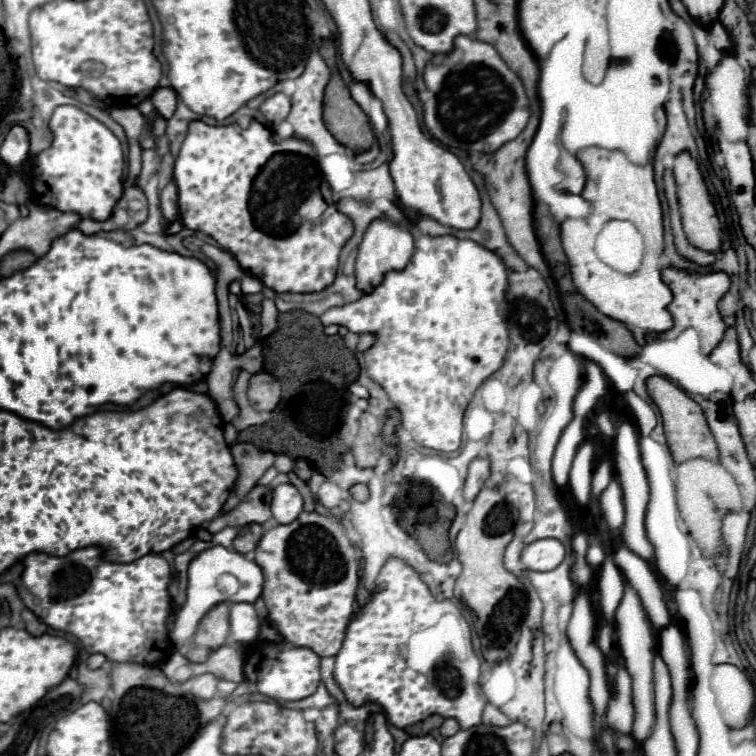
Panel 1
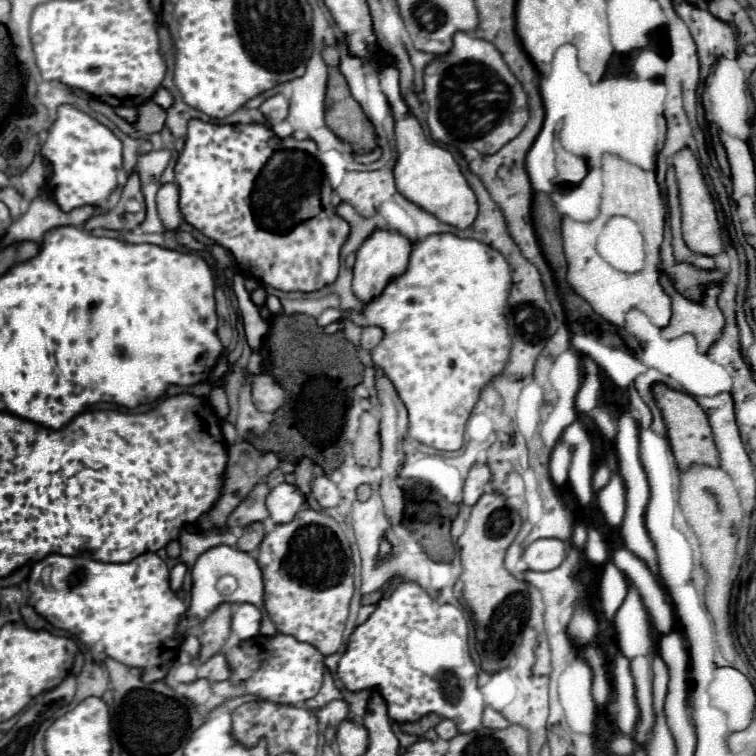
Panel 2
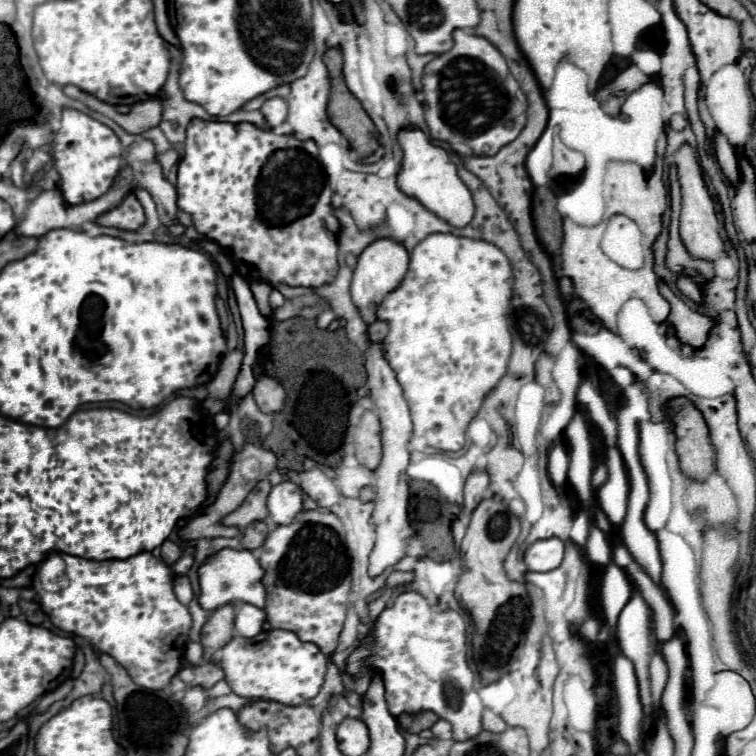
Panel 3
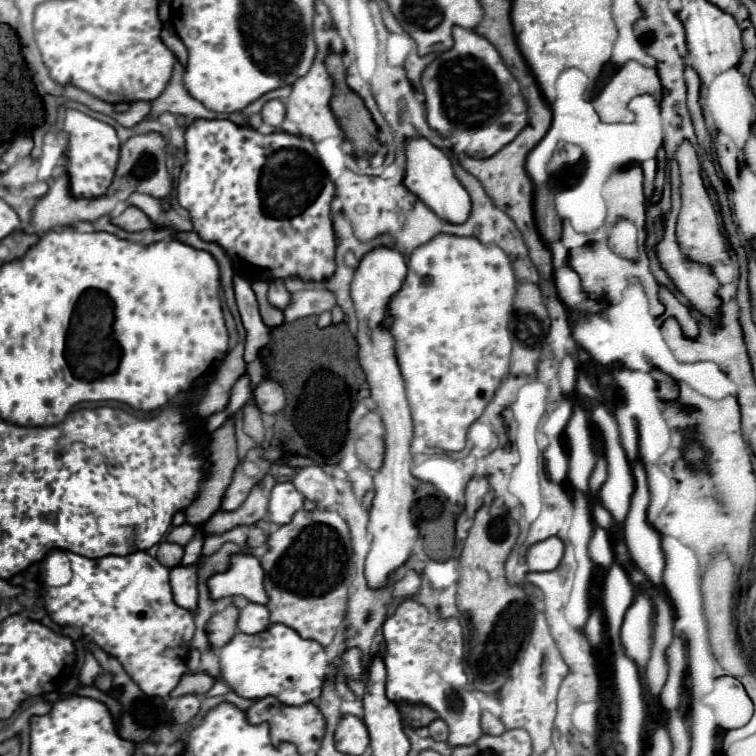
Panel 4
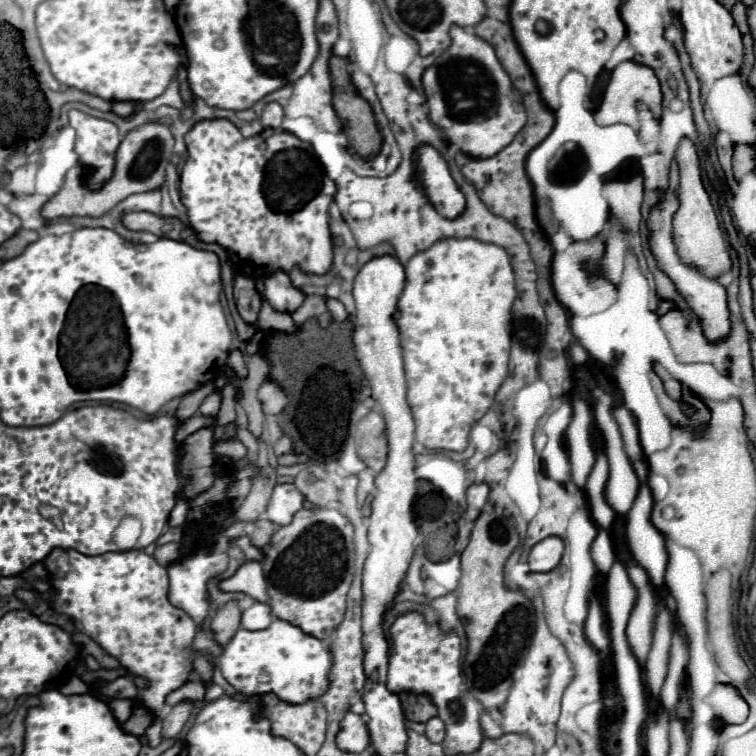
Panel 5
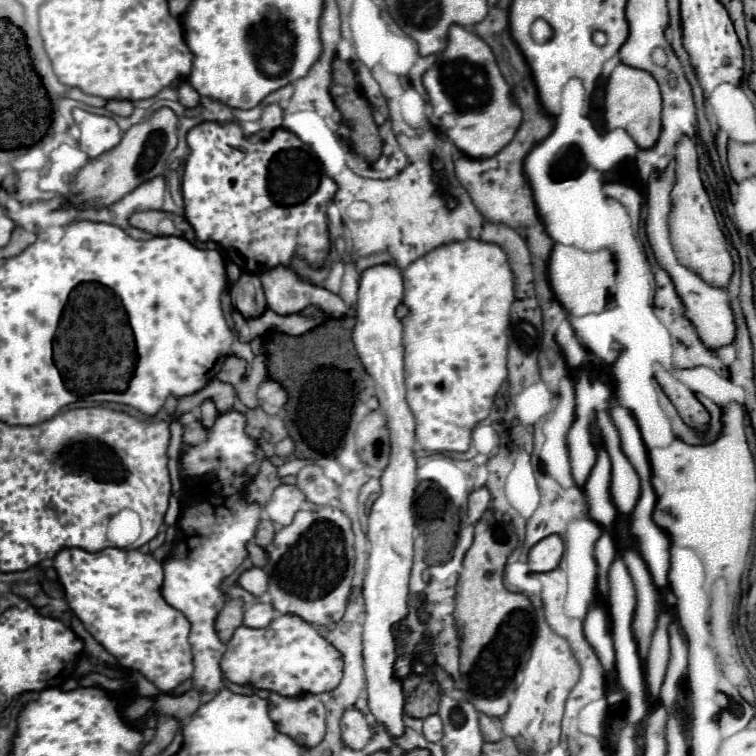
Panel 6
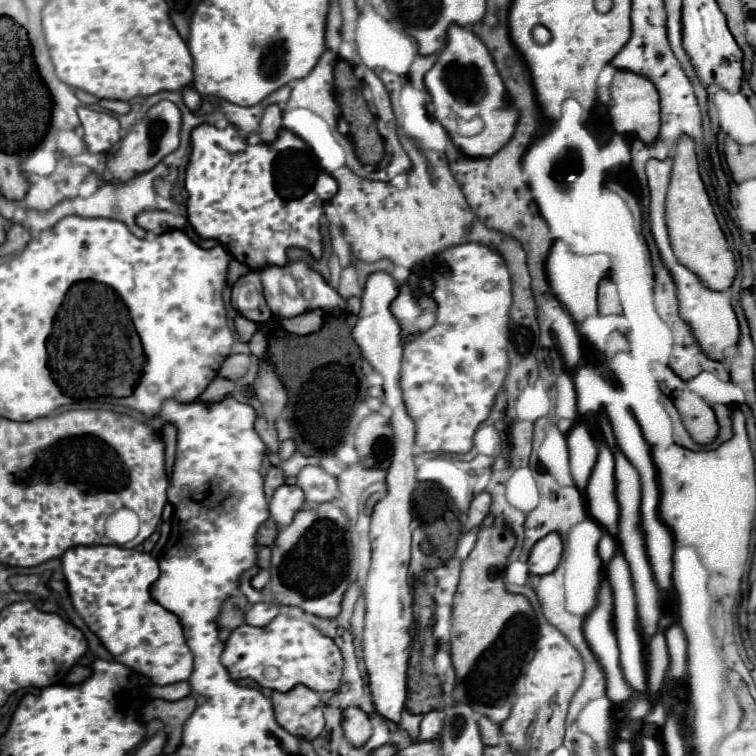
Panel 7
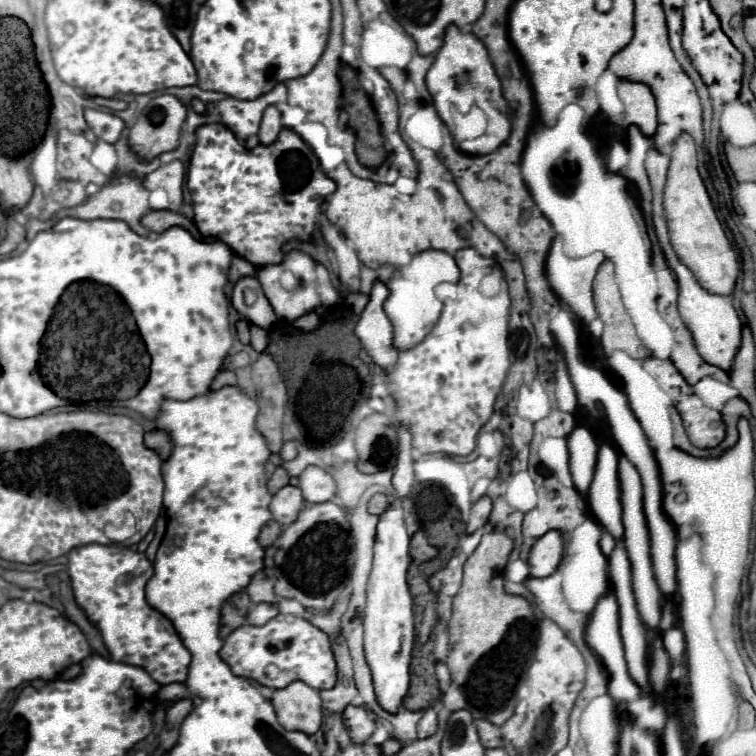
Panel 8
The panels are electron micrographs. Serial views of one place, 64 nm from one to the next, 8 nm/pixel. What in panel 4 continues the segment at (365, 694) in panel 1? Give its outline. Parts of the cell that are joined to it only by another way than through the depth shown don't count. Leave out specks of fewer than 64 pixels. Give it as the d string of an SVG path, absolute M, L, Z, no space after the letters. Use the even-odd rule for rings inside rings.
M406 600L384 624L386 654L384 664L388 670L386 694L392 702L420 702L438 712L448 724L450 748L460 744L474 744L482 736L480 728L480 704L468 690L466 672L462 666L464 638L462 626L456 618L442 618L440 614L428 612L416 600Z

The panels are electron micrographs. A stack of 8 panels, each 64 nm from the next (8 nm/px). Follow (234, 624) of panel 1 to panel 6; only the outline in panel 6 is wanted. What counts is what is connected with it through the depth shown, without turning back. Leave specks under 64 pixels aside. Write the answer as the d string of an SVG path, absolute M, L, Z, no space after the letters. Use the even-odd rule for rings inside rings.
M256 602L254 606L250 606L250 608L244 612L244 626L264 628L264 626L268 626L276 616L278 616L278 612L272 608L272 604Z

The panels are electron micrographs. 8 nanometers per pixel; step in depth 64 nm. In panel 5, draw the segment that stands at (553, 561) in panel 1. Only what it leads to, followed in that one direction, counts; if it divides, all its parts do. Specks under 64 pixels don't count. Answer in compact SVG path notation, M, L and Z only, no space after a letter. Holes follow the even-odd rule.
M548 536L548 540L540 540L540 544L530 550L528 566L532 572L550 572L558 566L562 554L564 542L558 536Z

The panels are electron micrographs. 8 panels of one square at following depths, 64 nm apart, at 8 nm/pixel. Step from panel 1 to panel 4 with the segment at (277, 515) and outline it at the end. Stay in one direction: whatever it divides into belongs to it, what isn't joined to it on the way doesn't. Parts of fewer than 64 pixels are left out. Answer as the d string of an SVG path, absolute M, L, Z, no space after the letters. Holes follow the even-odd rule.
M282 482L272 488L268 504L268 520L274 524L288 524L292 516L302 510L304 496L294 488L292 482Z

